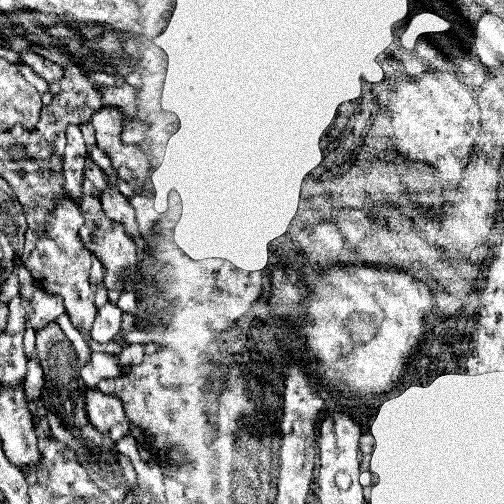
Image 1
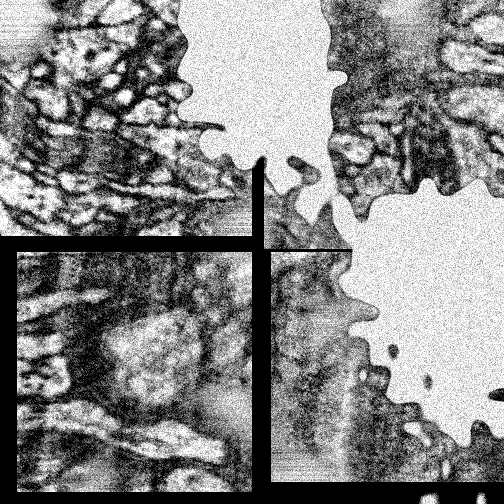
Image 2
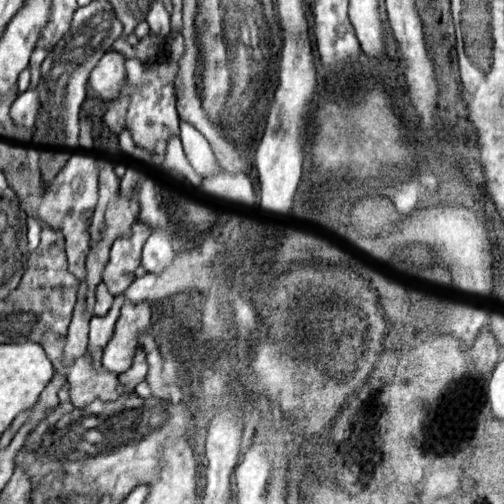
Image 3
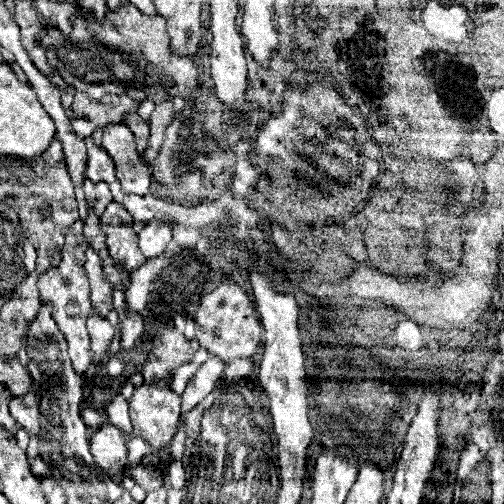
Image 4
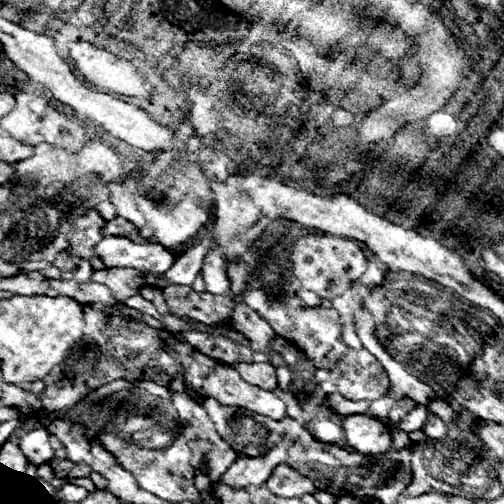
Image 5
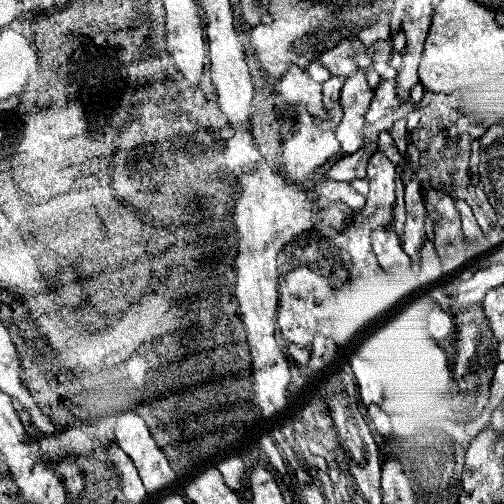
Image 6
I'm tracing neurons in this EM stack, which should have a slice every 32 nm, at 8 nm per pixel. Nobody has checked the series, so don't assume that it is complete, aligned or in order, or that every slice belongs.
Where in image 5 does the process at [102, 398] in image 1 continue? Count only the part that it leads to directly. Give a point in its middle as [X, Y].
[367, 434]

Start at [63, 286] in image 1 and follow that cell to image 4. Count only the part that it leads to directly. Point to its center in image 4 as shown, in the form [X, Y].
[66, 286]

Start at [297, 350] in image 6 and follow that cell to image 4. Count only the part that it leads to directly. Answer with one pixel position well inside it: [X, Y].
[240, 368]

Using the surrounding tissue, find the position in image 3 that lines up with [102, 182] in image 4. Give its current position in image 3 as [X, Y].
[102, 318]

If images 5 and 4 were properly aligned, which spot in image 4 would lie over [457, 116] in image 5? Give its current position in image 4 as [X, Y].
[424, 343]

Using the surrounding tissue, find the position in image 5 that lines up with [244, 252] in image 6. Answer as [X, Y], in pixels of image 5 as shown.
[297, 190]

